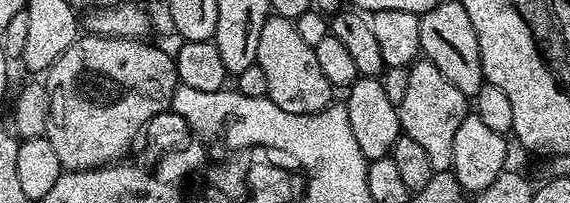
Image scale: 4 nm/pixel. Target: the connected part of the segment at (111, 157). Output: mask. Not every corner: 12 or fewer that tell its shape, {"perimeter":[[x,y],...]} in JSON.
{"perimeter":[[78,35],[47,73],[62,169],[120,161],[170,107],[177,61]]}

